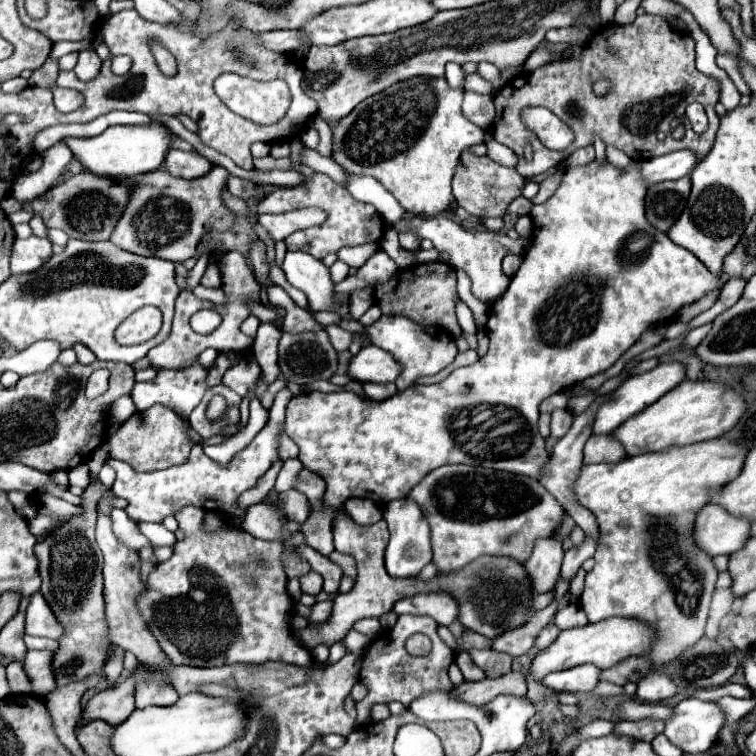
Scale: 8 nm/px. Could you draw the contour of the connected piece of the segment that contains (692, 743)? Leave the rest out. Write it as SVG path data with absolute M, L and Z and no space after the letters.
M687 698L675 706L675 716L665 722L663 734L683 752L699 754L715 744L723 722L725 714L717 702Z

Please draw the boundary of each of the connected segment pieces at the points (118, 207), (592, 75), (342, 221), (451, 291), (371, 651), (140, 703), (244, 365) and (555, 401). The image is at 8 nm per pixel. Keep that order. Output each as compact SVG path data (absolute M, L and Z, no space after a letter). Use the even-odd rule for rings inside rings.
M83 172L77 176L69 176L63 182L55 184L45 196L31 200L31 208L39 214L47 228L59 228L69 234L69 238L79 240L109 240L115 230L115 224L123 216L131 196L133 180L129 178L107 178L97 176L93 172Z
M651 14L637 16L633 24L625 26L605 26L601 28L585 46L585 52L579 60L561 60L555 64L547 64L535 72L525 72L521 78L513 78L507 86L495 96L497 116L493 122L493 134L499 144L509 146L517 156L517 172L523 178L539 176L539 174L523 174L525 158L523 148L527 142L527 126L521 122L521 114L517 108L525 106L543 106L569 124L575 134L573 144L565 152L555 152L545 148L539 140L529 140L533 144L533 158L543 160L543 172L551 166L561 164L573 150L593 144L593 134L597 132L607 146L617 146L619 150L634 153L633 159L638 161L663 156L673 150L689 148L699 150L699 154L707 154L715 142L715 134L719 128L719 116L715 114L715 104L719 102L719 80L713 76L705 76L695 68L695 40L685 30L673 30L667 20ZM615 48L615 54L611 50ZM595 78L611 78L613 88L607 98L597 98L591 90ZM679 86L689 86L689 104L701 102L709 116L709 132L695 134L685 130L681 140L673 138L671 122L675 118L685 118L685 102ZM657 130L663 130L665 140L657 140ZM632 150L632 152L631 152Z
M317 172L313 176L307 178L307 182L293 186L293 188L275 188L267 198L263 198L257 204L257 214L265 214L265 212L289 212L293 208L321 208L329 214L329 218L323 224L317 224L313 228L305 228L299 230L295 234L291 234L285 242L289 250L303 250L315 258L325 258L329 252L337 252L343 246L357 246L357 244L365 244L365 242L379 242L383 238L383 218L379 216L379 212L371 206L371 204L363 204L357 202L347 188L339 186L337 182L333 182L329 176Z
M429 262L419 264L409 270L397 272L385 286L375 290L375 304L387 316L407 316L409 320L421 326L441 326L453 336L461 336L461 326L455 316L455 306L459 302L457 296L457 276L455 270L445 262Z
M399 616L397 624L391 630L387 630L385 634L381 634L377 640L373 640L361 658L359 676L361 676L361 682L367 686L369 694L356 705L357 724L363 724L370 718L369 710L373 704L389 704L395 700L395 702L401 702L403 706L409 706L417 696L421 696L427 690L451 690L453 684L449 682L447 668L454 661L454 656L454 651L439 638L437 622L433 618ZM415 632L421 632L431 638L433 648L427 656L413 658L407 654L403 644Z
M143 684L139 686L137 694L135 694L135 702L137 708L147 708L147 706L171 706L179 700L179 696L175 694L175 690L171 690L171 686L167 684Z
M249 354L237 366L233 366L233 368L229 368L225 372L223 384L229 386L231 390L235 390L239 396L245 396L247 390L255 384L255 380L257 380L259 374L261 374L261 368L255 362L255 358Z
M559 392L559 394L553 394L553 396L549 396L549 398L545 398L543 400L543 404L541 404L541 412L553 412L553 410L557 410L557 408L567 408L567 396L563 394L563 392Z

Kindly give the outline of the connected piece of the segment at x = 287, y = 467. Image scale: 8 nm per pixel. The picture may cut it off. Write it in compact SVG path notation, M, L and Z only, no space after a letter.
M299 458L285 460L285 462L283 462L283 468L281 468L279 476L277 476L275 490L277 490L277 492L285 492L285 490L295 488L295 484L297 484L297 476L299 476L299 472L301 472L303 468L305 468L305 466L301 464Z

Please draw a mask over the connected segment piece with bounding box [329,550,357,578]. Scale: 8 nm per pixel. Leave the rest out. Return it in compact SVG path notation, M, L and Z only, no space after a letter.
M333 550L333 552L329 554L329 558L331 558L335 564L339 564L347 576L353 576L353 578L355 578L355 572L357 572L357 570L355 570L355 560L353 560L349 554L341 554L341 552Z

